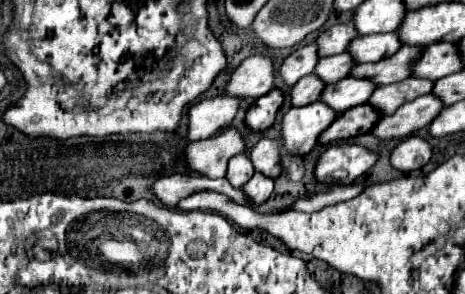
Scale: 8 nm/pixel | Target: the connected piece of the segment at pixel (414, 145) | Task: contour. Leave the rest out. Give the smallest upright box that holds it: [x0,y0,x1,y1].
[390,136,432,172]

